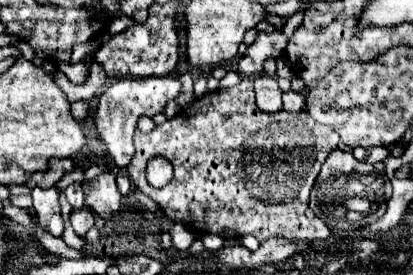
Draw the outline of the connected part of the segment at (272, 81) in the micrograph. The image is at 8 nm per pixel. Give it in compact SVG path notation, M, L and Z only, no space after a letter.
M256 78L256 106L262 112L280 112L282 110L282 90L276 82L276 78Z

